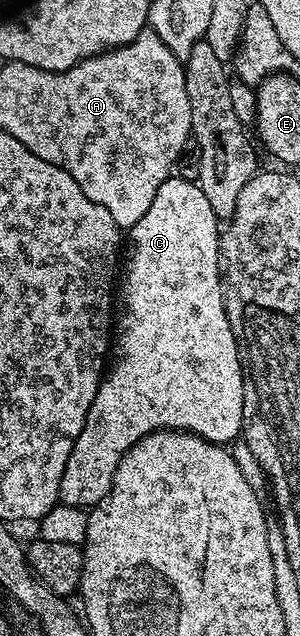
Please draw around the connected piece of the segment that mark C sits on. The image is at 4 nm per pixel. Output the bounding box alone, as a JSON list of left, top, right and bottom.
[58,176,248,508]

